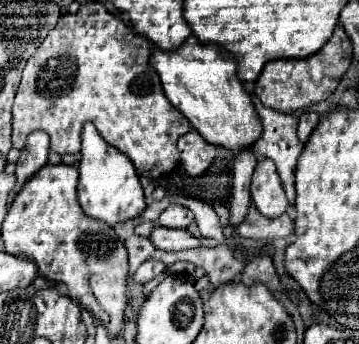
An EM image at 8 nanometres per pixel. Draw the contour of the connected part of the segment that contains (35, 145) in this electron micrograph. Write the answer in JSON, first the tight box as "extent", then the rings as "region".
{"extent":[17,131,49,187],"region":[[[33,131],[27,137],[27,145],[21,151],[21,157],[17,161],[17,183],[19,187],[25,185],[43,165],[47,165],[47,153],[49,153],[49,139],[43,131]]]}

